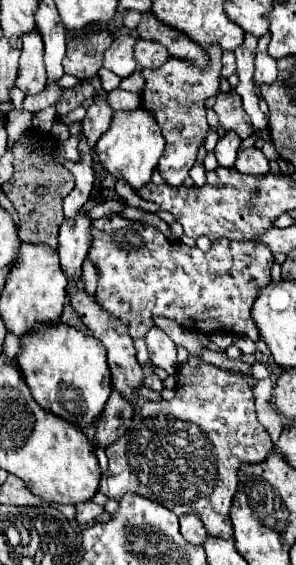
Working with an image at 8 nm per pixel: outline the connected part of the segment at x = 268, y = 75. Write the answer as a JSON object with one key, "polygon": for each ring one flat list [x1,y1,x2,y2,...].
{"polygon":[[265,33,263,37,259,37,259,45,257,45,257,57,255,57,255,85,261,87,265,83,273,83,277,77,277,67,275,67,275,59,267,53,267,43,269,43,269,33]]}

